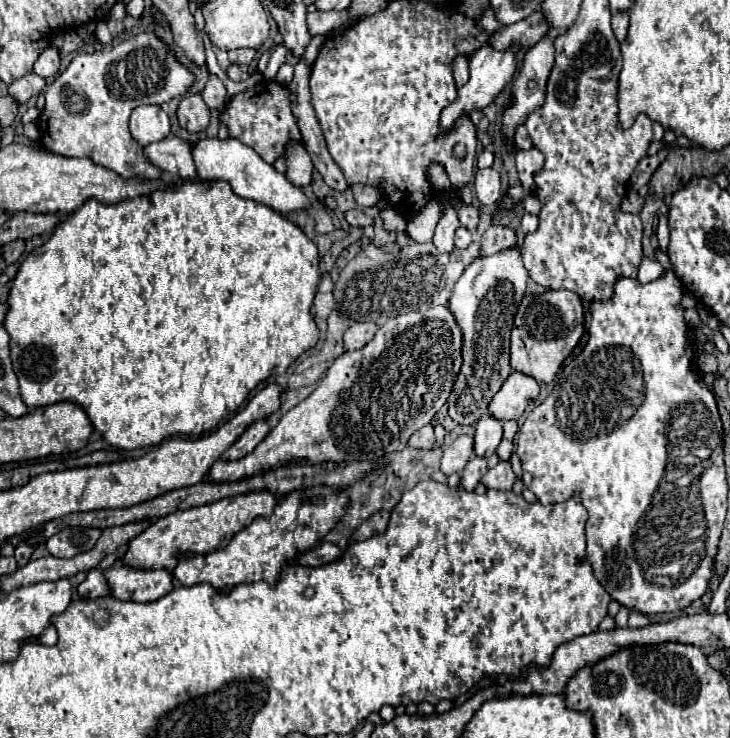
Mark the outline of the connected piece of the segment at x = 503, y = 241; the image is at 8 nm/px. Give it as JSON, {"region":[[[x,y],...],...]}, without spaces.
{"region":[[[491,225],[490,229],[482,235],[482,253],[498,253],[502,249],[517,247],[517,238],[510,227]]]}

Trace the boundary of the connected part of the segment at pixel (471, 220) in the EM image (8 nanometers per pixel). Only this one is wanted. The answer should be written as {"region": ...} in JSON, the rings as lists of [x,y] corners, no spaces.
{"region":[[[460,205],[460,221],[462,221],[462,227],[466,227],[470,233],[476,231],[478,227],[478,221],[480,221],[480,215],[478,215],[478,209],[476,207],[468,207],[468,205]]]}

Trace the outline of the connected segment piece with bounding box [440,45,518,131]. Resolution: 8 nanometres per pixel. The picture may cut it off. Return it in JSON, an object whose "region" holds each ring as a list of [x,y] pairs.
{"region":[[[490,45],[476,51],[476,55],[470,57],[470,81],[458,89],[458,99],[448,105],[440,115],[440,127],[442,131],[448,131],[454,127],[454,121],[460,115],[468,115],[472,109],[484,109],[488,107],[502,91],[504,87],[514,79],[518,71],[518,47],[508,47],[506,51],[494,51]]]}

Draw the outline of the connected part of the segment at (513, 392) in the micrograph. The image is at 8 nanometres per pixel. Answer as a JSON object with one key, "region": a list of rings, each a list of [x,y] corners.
{"region":[[[510,373],[510,377],[504,381],[502,389],[492,397],[488,411],[500,419],[518,419],[526,411],[530,401],[536,401],[540,395],[540,385],[524,375],[524,373]]]}

